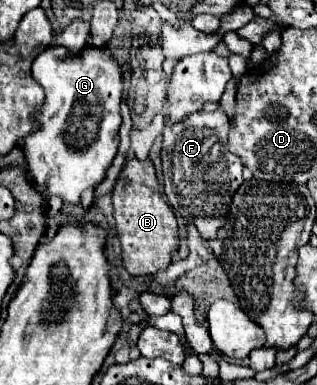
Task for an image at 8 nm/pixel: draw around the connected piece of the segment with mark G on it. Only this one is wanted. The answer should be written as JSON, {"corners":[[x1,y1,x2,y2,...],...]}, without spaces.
{"corners":[[85,46,79,56,71,56,65,48,45,48,31,72,47,98,39,112,39,130,25,140,29,174,45,198,59,196,63,202,77,204,87,188,95,188,105,178,117,154,123,70,105,48]]}

